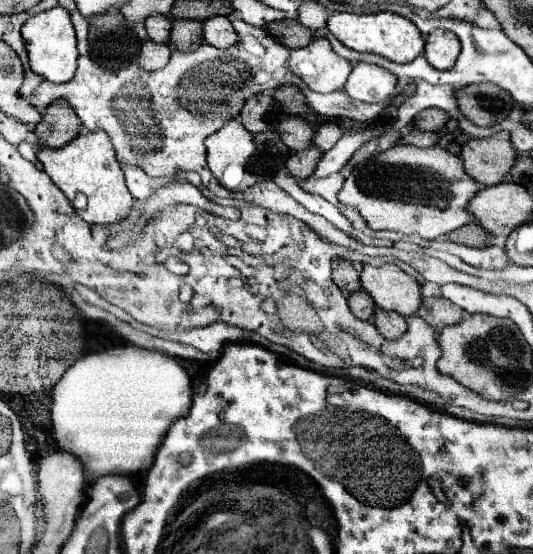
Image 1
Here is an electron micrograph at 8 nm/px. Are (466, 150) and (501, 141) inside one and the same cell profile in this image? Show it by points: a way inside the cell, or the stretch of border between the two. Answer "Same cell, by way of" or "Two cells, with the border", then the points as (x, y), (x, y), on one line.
Same cell, by way of (470, 154)

